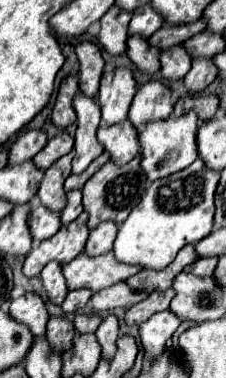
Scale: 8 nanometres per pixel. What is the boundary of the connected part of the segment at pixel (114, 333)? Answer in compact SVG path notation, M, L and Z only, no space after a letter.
M107 315L103 319L103 323L101 323L101 327L95 331L95 335L97 335L99 345L103 349L101 357L103 359L111 359L115 355L115 349L117 349L115 341L119 337L119 321L117 321L117 317L115 315Z

